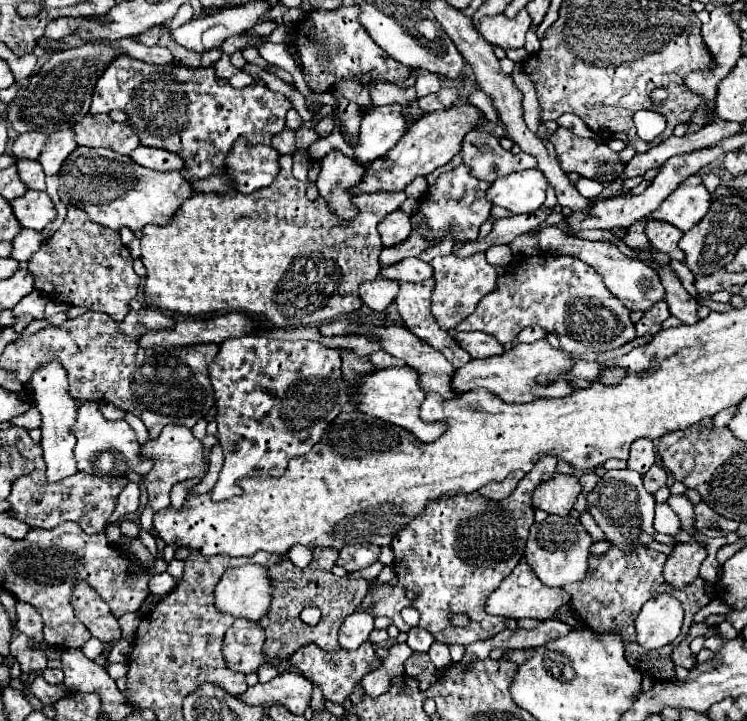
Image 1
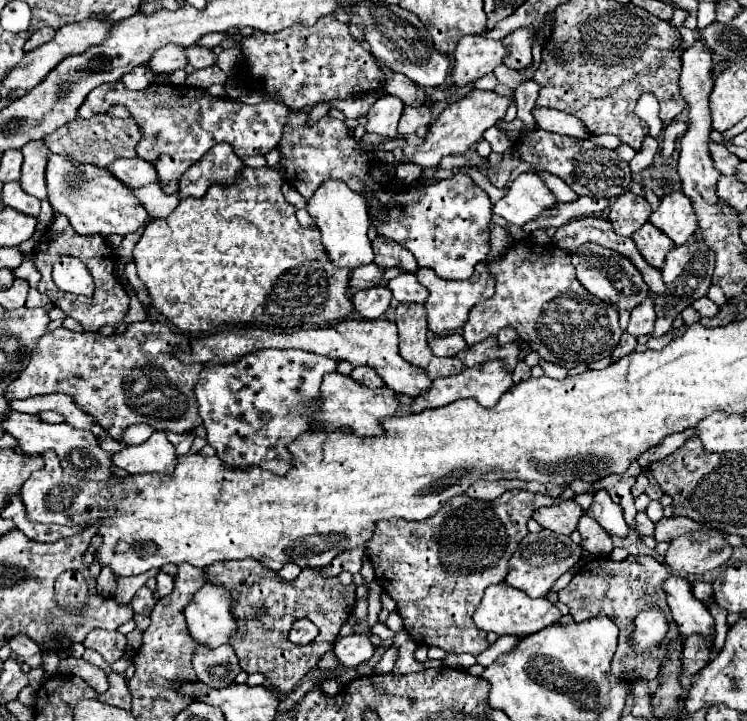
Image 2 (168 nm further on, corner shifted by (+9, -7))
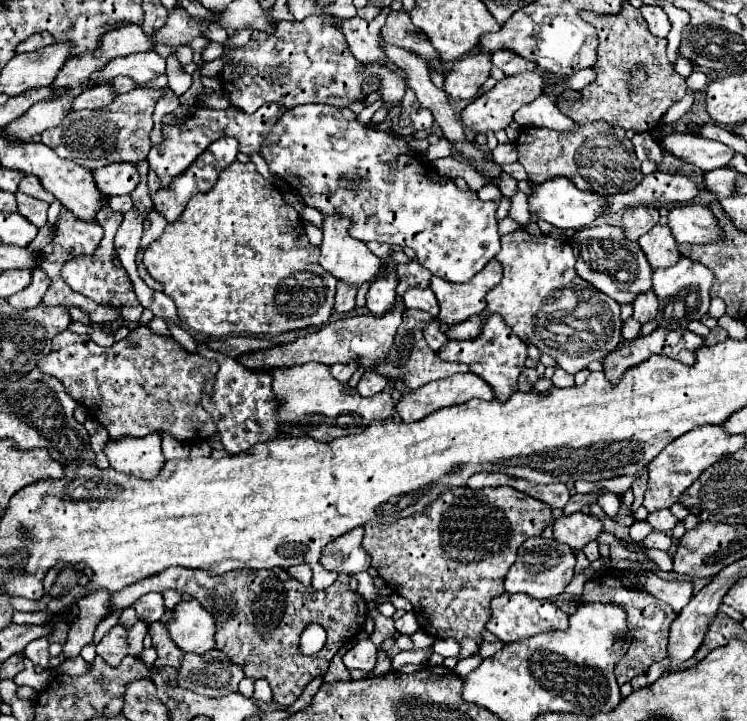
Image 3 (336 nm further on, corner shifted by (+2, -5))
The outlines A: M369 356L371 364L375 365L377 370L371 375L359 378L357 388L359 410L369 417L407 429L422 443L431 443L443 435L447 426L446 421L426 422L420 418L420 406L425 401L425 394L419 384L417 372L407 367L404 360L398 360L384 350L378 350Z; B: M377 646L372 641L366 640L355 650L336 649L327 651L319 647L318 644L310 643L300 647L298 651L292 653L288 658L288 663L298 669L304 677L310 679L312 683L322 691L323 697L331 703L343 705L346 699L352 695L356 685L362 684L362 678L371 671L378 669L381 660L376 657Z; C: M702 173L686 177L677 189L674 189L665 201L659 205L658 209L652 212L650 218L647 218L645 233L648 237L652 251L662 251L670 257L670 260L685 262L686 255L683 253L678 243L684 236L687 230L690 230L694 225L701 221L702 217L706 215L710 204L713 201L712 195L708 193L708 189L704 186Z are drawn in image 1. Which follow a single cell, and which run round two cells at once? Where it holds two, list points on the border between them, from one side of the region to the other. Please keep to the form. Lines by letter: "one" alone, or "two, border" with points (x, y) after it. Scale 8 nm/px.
A: two, border (405, 366), (392, 366), (377, 370)
B: one
C: two, border (650, 218), (668, 222), (684, 232)

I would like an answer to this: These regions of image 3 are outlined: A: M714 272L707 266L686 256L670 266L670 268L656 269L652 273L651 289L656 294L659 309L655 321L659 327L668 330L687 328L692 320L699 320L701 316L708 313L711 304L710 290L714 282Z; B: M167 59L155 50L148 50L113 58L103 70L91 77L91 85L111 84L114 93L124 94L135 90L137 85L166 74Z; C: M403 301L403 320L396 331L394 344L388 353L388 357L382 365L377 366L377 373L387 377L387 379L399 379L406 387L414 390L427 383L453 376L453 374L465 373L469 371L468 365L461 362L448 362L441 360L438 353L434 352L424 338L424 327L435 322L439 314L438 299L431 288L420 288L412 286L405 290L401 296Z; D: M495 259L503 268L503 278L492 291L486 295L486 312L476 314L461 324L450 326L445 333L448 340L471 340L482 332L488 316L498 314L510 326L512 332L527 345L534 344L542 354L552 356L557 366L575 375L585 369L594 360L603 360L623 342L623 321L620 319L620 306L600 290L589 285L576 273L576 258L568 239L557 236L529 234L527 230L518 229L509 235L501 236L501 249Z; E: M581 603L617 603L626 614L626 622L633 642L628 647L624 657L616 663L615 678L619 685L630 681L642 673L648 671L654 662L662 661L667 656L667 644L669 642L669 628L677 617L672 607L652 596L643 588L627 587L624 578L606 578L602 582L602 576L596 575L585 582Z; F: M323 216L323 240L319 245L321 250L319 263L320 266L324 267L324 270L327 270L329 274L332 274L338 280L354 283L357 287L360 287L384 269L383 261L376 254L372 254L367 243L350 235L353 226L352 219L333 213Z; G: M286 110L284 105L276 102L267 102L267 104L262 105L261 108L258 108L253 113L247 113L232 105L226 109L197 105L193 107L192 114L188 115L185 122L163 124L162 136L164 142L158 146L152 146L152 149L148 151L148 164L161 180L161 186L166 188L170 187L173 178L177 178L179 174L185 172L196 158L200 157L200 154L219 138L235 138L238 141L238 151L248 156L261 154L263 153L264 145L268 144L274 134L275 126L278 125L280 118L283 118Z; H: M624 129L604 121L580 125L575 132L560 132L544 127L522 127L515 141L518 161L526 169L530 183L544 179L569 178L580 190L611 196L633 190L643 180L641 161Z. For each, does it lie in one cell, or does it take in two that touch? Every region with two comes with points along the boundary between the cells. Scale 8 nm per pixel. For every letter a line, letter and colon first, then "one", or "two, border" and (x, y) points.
A: one
B: two, border (109, 83), (116, 76), (123, 74), (131, 77), (136, 85)
C: two, border (402, 308), (408, 307), (424, 310), (435, 317)
D: one
E: one
F: one
G: one
H: one

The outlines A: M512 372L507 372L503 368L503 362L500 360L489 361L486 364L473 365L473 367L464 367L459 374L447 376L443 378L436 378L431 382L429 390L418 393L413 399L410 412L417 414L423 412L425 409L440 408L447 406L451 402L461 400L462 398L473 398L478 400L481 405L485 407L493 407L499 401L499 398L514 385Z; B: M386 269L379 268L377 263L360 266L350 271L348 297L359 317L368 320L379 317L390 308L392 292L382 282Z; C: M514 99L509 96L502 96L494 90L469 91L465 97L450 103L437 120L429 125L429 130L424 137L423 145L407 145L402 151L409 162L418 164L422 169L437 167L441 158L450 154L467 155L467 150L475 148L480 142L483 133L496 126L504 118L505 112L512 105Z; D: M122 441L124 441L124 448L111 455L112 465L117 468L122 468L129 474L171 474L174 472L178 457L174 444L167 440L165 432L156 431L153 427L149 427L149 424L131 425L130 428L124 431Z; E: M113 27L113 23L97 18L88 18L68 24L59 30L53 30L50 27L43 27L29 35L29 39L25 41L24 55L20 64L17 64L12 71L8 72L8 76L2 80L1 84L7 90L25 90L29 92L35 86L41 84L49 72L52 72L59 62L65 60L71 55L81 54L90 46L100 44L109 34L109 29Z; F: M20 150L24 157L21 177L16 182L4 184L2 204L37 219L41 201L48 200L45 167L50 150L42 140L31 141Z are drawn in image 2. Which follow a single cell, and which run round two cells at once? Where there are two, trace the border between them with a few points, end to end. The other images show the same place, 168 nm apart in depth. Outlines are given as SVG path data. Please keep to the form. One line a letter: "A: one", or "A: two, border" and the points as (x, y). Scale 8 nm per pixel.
A: one
B: two, border (382, 283), (360, 289), (352, 299)
C: one
D: two, border (156, 431), (138, 444), (124, 445)
E: two, border (56, 30), (51, 39), (24, 53)
F: two, border (18, 181), (18, 184), (25, 191), (40, 201)

